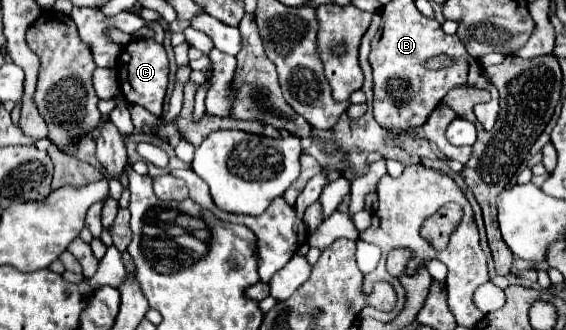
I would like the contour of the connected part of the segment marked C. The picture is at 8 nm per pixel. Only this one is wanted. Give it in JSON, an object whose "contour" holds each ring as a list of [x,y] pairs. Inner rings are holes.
{"contour":[[[146,38],[132,40],[124,46],[116,64],[116,72],[120,78],[120,90],[130,104],[140,104],[154,116],[162,114],[162,102],[168,86],[168,56],[164,46]]]}

